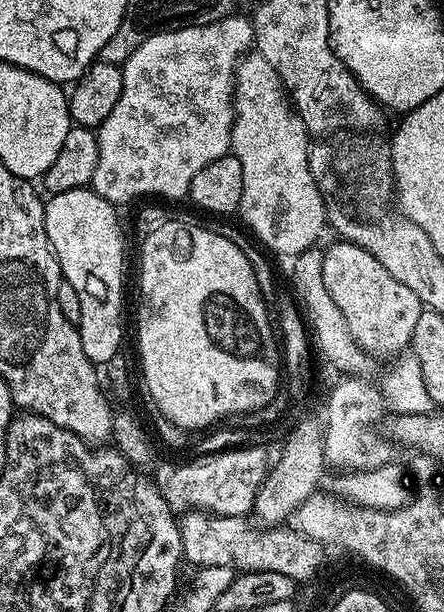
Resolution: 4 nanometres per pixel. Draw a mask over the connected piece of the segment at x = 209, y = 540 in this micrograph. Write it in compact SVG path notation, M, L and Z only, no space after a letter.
M190 509L181 516L178 528L182 538L182 558L188 564L198 563L199 568L230 566L239 572L271 571L284 573L295 581L310 579L323 570L323 554L307 535L301 535L290 525L279 525L252 531L241 515L215 515L205 509Z

